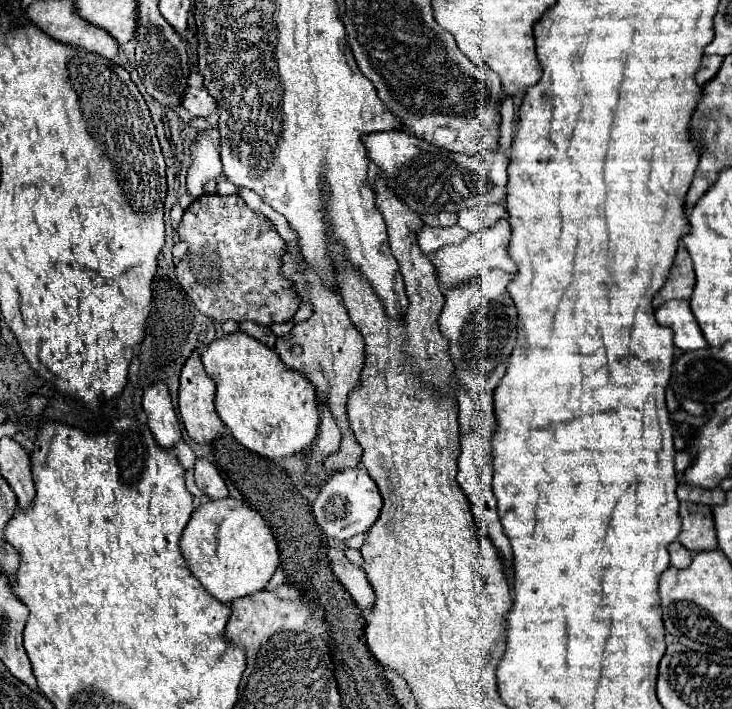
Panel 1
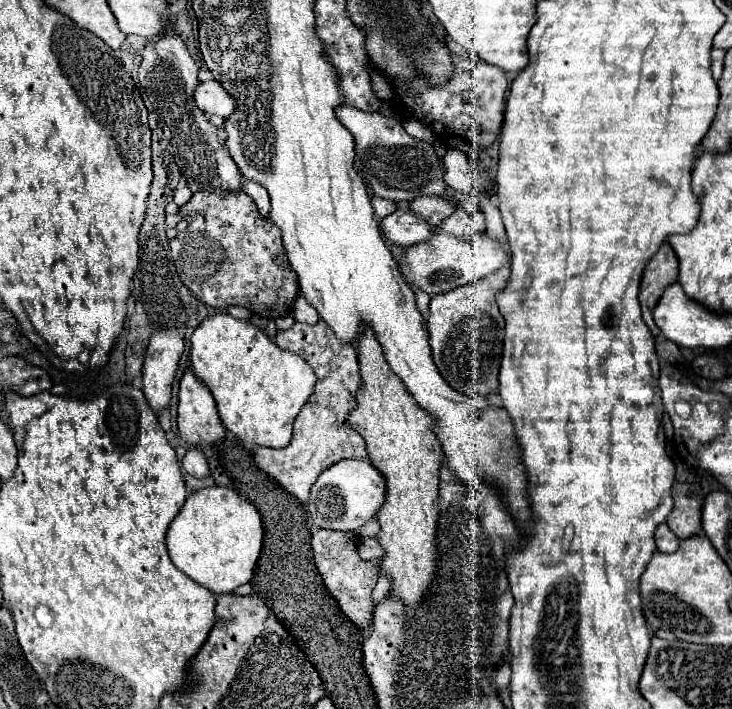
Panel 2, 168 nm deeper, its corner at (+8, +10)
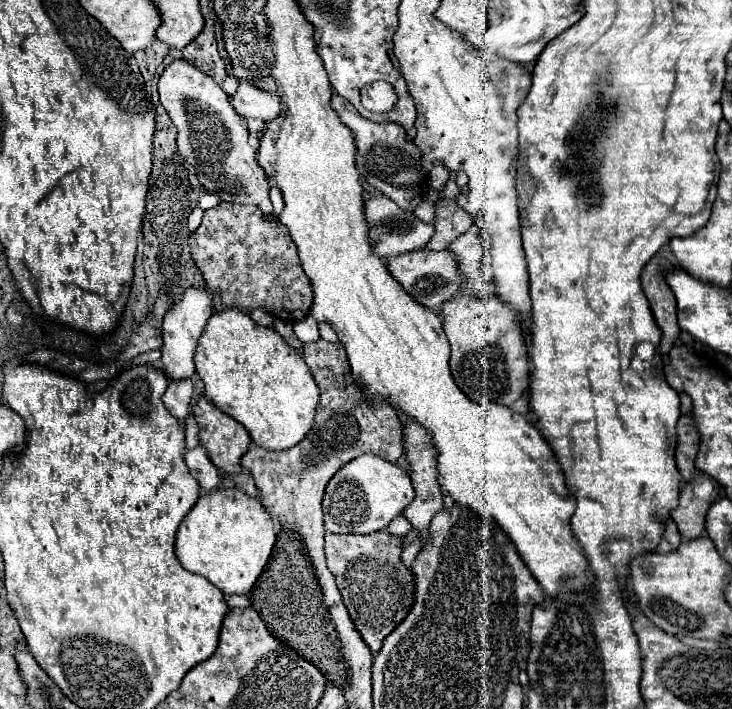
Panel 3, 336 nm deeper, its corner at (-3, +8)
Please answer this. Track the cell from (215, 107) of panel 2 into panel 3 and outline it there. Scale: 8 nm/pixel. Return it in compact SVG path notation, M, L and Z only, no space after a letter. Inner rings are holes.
M242 81L236 95L230 97L230 105L244 119L274 119L280 113L280 101L268 91L260 91L250 83Z

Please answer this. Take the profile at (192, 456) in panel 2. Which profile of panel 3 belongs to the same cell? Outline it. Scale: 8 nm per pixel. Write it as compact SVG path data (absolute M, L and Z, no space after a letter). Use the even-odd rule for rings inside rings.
M202 445L186 451L184 455L184 461L186 465L190 467L190 473L200 481L200 485L210 491L210 489L216 489L220 485L220 475L218 475L218 469L214 467L214 463L210 461L206 449Z

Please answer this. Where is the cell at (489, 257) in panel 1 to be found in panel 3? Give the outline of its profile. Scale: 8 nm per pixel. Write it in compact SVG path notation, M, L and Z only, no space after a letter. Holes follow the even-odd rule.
M418 249L418 251L410 251L398 257L388 259L388 271L400 281L400 285L404 285L406 291L410 291L410 295L420 301L422 305L430 307L430 309L438 309L444 301L456 297L464 285L464 275L460 273L460 263L456 261L456 255L452 255L452 251L444 249L444 251L432 251L432 249Z

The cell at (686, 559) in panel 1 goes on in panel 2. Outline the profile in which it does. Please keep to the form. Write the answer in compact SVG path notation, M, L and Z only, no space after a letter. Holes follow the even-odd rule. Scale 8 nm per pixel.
M661 523L655 531L655 541L657 541L657 551L661 553L673 553L679 547L679 539L671 533L671 529Z

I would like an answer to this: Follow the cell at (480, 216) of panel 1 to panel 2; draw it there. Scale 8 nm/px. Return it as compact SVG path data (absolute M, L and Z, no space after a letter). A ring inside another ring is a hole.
M459 207L449 219L443 221L441 231L455 235L457 239L469 239L469 237L485 231L485 217L483 217L483 213L469 215L465 209Z

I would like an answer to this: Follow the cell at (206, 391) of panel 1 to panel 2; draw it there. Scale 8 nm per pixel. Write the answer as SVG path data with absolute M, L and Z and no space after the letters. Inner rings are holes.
M191 369L185 371L179 387L177 429L183 441L193 445L211 445L225 437L225 425L215 409L209 389L197 381Z

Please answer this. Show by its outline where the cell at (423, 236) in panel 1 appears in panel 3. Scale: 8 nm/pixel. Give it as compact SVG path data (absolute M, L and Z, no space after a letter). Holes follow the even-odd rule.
M374 195L374 197L366 199L366 219L368 219L368 225L370 225L372 247L380 257L402 255L402 253L408 253L408 251L424 249L426 243L430 241L430 237L434 235L434 225L424 223L414 213L400 209L386 195Z

